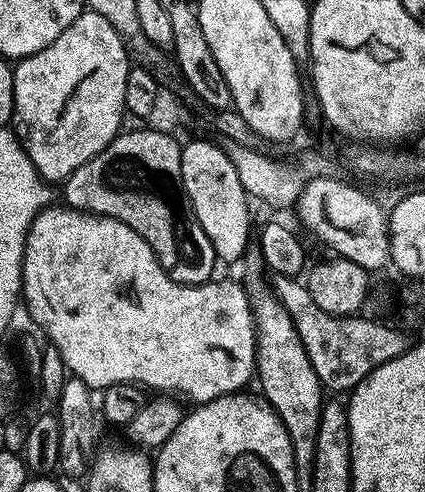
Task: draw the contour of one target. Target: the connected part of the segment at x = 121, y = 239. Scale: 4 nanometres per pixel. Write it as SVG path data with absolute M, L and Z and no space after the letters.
M47 206L38 213L26 235L26 245L22 255L22 296L24 304L30 307L30 316L46 331L51 345L59 351L71 377L83 380L91 390L111 388L113 384L141 385L143 389L155 388L155 393L172 394L179 392L182 396L194 400L195 405L206 404L221 396L238 394L243 391L246 383L253 381L256 376L256 333L254 312L251 308L250 297L241 283L229 284L222 280L219 284L207 282L205 284L181 284L173 280L162 268L161 262L156 258L152 246L136 234L124 222L113 220L110 216L95 216L89 212L80 212L69 206L54 208Z

